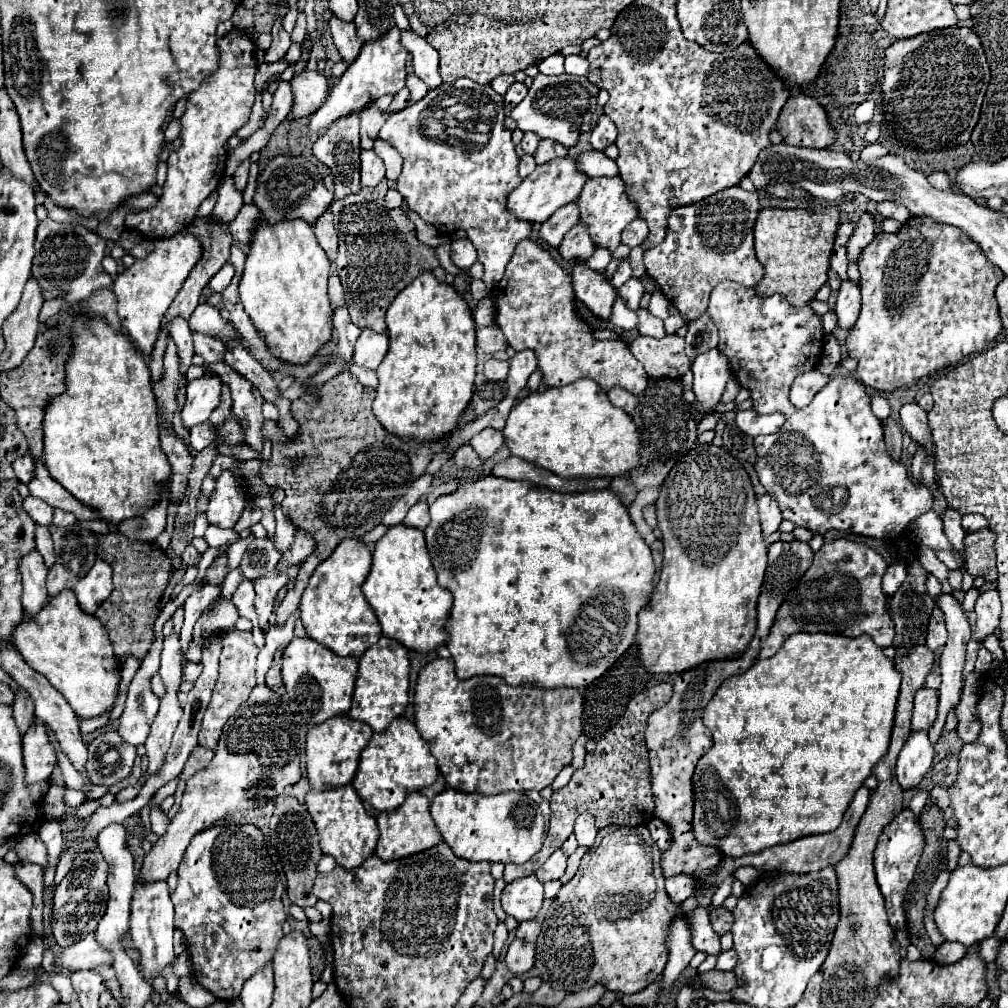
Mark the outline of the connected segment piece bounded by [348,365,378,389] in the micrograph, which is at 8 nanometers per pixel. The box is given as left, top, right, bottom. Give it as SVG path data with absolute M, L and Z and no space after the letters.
M352 365L350 369L348 369L350 373L354 373L354 377L356 379L360 379L360 383L362 385L366 385L366 387L376 387L378 385L378 377L376 377L376 371L368 371L368 369L360 369L358 365Z

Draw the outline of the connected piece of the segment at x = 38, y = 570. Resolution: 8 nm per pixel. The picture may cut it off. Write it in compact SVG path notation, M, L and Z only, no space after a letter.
M38 551L28 553L22 563L20 563L20 573L22 573L22 607L24 607L24 617L30 619L40 609L44 607L48 595L46 595L46 565L44 559Z

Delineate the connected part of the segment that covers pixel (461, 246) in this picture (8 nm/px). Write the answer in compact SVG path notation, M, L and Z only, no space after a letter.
M468 239L452 241L450 259L454 261L456 267L460 267L460 269L470 269L472 263L476 261L476 249L472 247L472 241L468 241Z

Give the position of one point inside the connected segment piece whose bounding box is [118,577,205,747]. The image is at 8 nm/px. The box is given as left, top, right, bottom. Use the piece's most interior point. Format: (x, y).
(141, 707)

